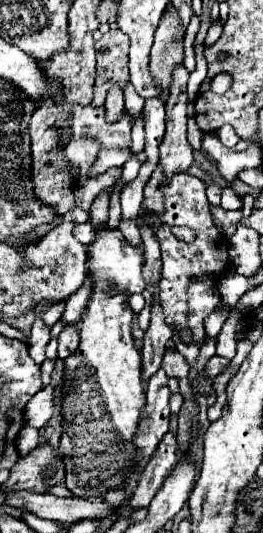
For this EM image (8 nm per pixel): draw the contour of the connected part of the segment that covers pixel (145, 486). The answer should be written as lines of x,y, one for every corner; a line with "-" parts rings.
168,431
162,437
162,441
158,443
158,449
154,451
154,457
148,461
148,465
144,467
144,471
138,479
138,487
134,489
132,499
128,501
128,505
132,509
148,507
148,501
152,501
152,497
160,489
160,485
164,483
164,477
168,477
168,473
174,469
174,465
178,461
176,453
178,453
176,435
172,435

